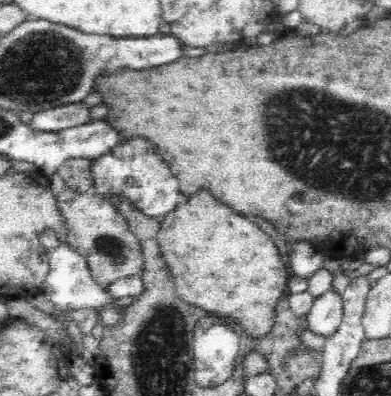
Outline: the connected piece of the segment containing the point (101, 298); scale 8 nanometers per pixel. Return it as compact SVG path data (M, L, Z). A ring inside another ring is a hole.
M46 230L42 235L41 246L45 248L49 271L42 283L42 293L54 306L63 312L93 308L98 311L97 324L102 328L113 325L121 315L121 307L114 306L114 300L103 291L102 287L93 279L86 260L78 251L74 250L66 241L60 241L55 232Z

